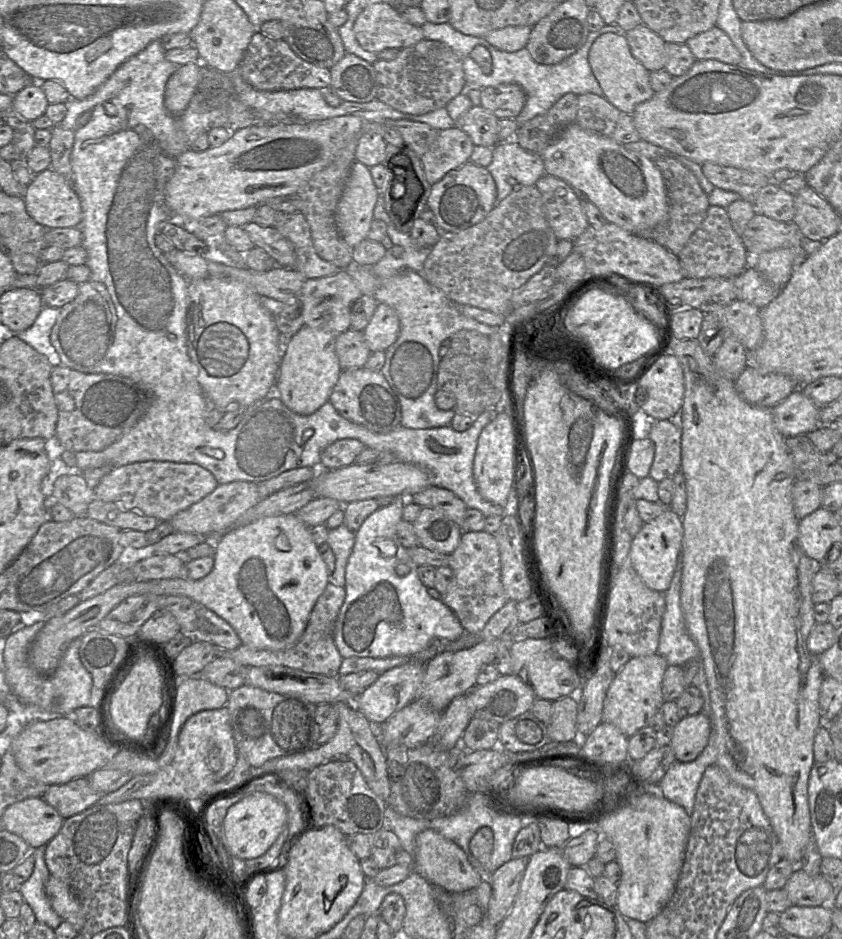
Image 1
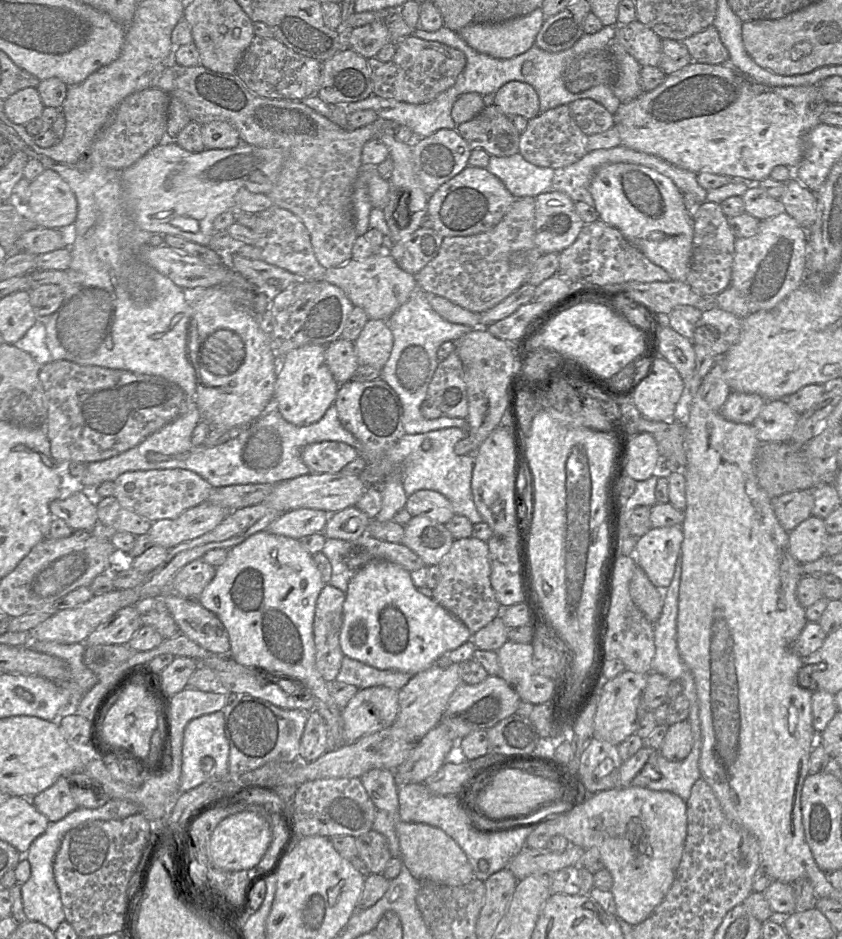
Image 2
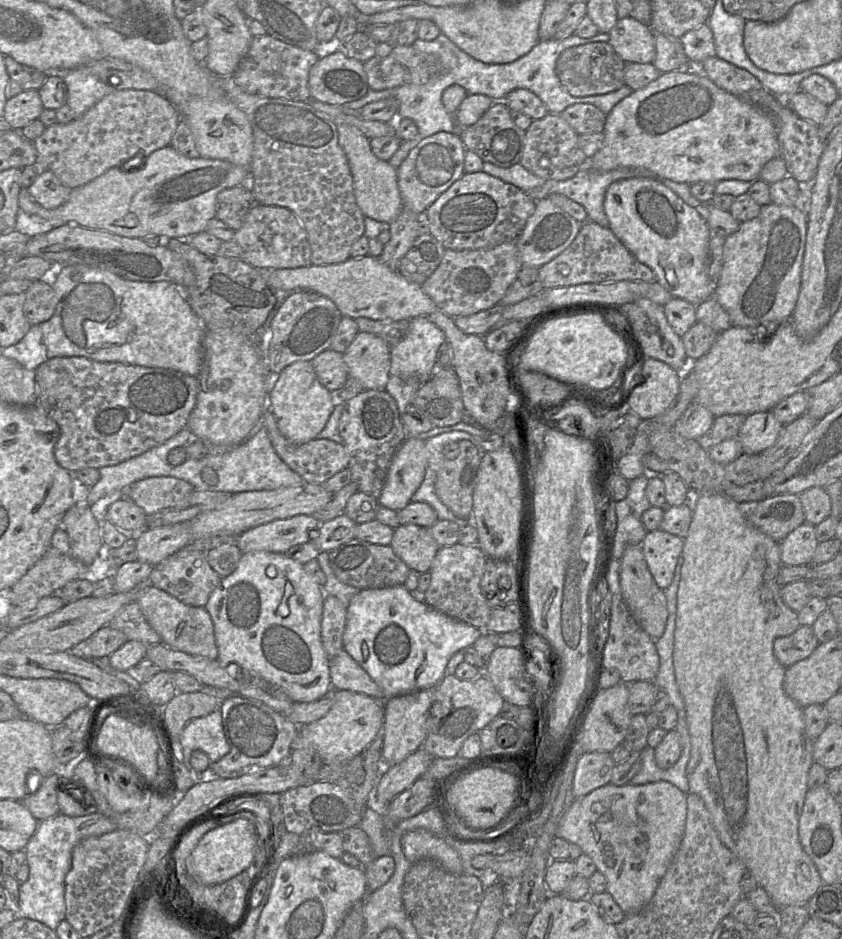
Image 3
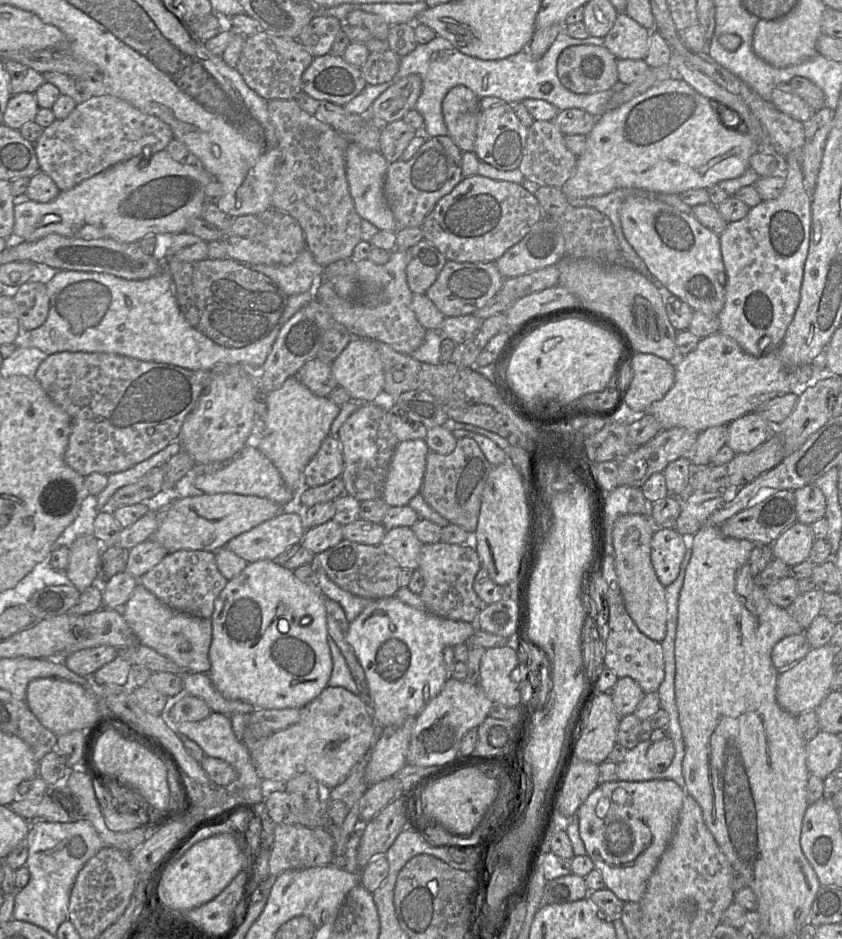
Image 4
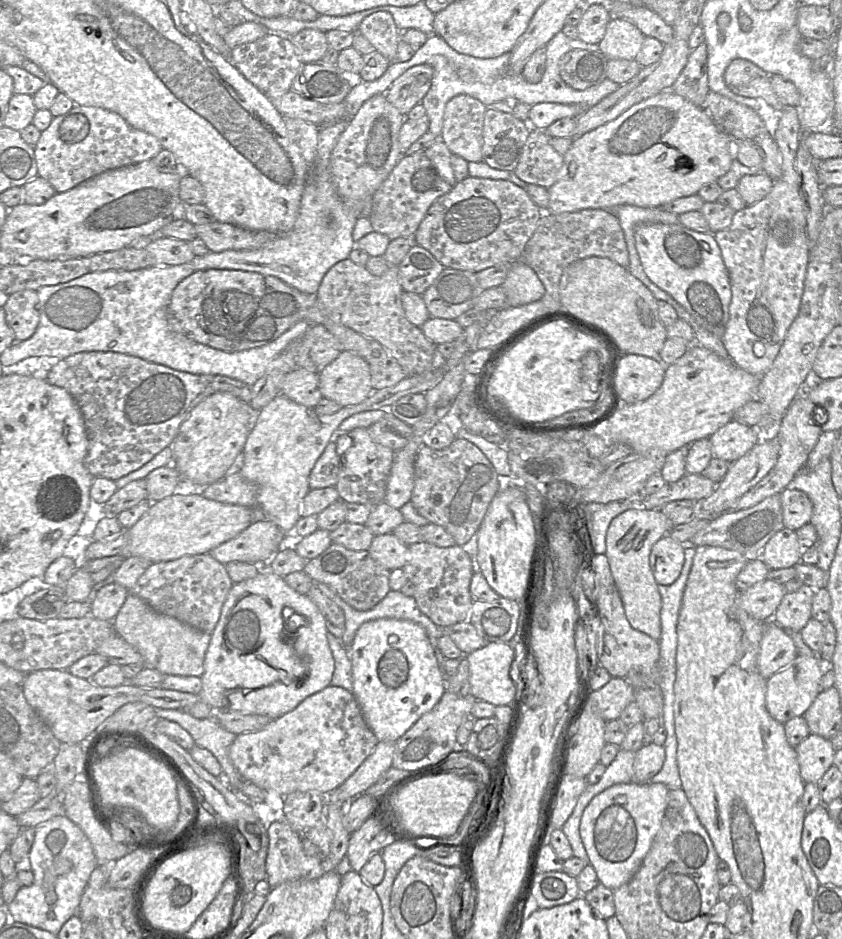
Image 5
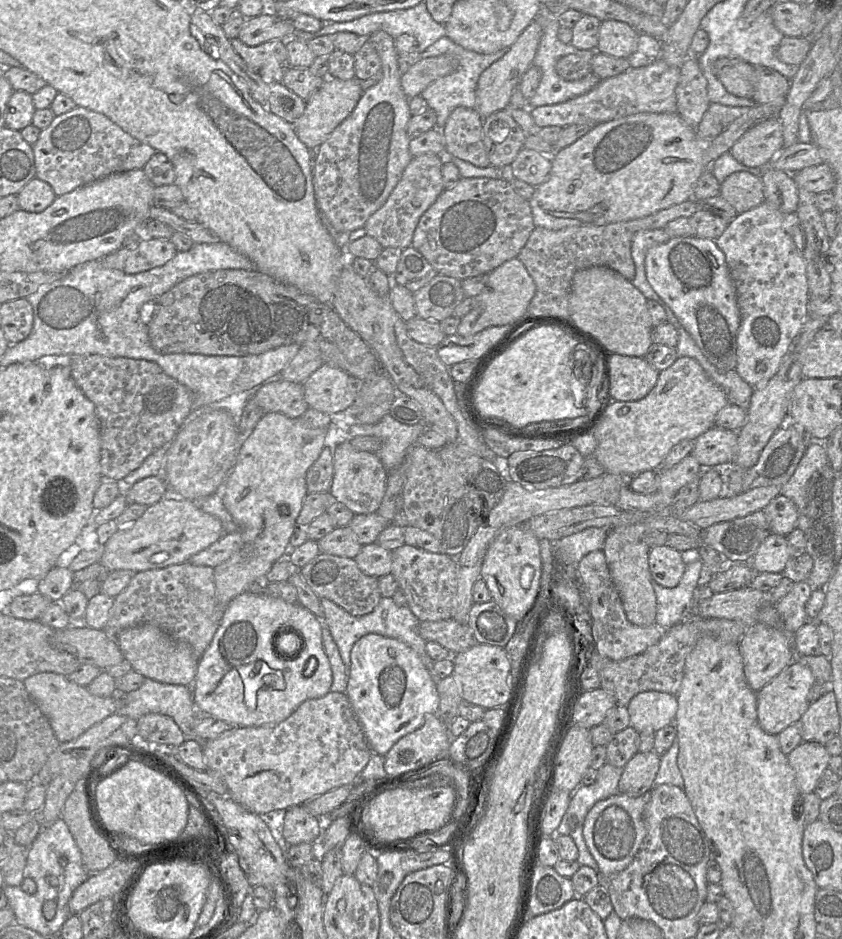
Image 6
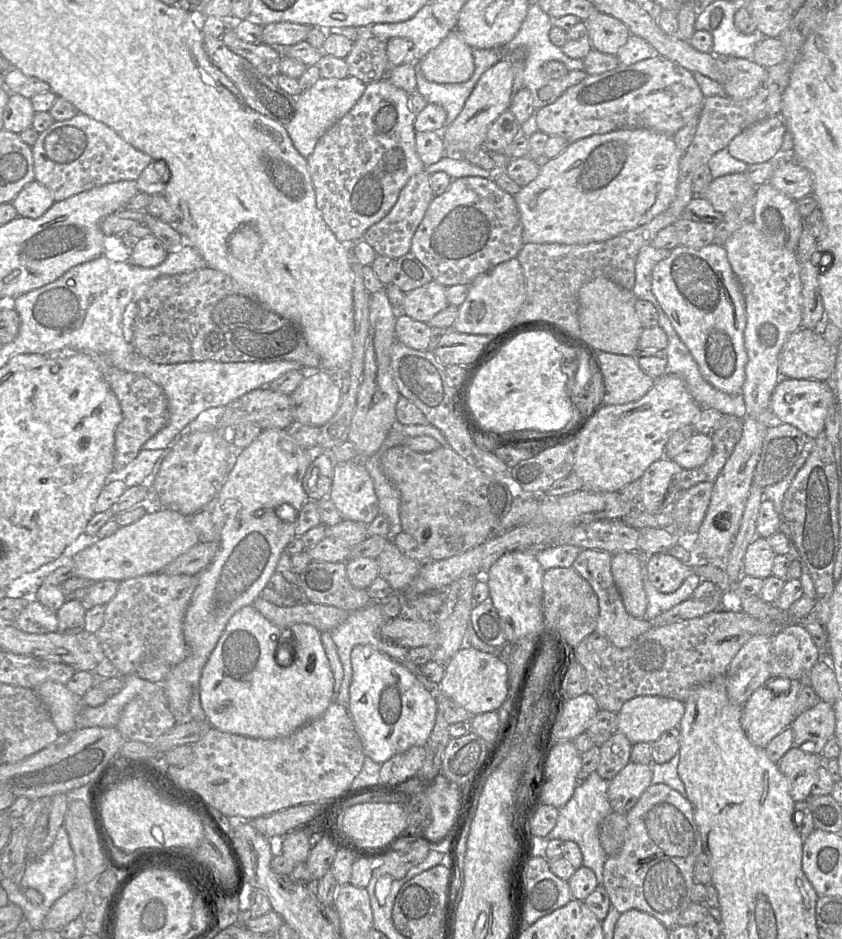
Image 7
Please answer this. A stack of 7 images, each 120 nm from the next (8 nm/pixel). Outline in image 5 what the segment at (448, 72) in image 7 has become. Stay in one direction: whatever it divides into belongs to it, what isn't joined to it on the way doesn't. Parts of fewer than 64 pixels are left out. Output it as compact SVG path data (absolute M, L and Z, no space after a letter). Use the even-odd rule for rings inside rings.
M428 64L415 65L405 71L388 88L385 93L387 100L406 116L430 89L433 68Z

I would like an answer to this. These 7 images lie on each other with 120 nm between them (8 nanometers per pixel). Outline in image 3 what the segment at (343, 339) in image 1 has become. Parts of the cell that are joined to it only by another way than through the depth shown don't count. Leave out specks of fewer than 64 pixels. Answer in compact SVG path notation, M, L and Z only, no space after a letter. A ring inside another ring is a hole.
M326 349L311 361L319 382L330 392L341 389L349 378L342 353Z

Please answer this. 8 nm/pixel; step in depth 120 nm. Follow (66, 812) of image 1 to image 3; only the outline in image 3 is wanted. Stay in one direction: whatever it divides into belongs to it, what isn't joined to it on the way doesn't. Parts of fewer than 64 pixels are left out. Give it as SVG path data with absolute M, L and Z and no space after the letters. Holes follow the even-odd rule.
M59 770L52 774L45 780L36 794L21 801L38 821L46 820L60 813L57 788L63 779L63 773L65 773L64 770Z

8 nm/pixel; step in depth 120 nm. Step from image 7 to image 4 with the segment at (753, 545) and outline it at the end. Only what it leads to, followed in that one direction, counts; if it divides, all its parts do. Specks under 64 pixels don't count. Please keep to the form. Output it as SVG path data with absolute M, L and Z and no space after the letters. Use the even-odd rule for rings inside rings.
M796 521L771 545L774 559L793 567L809 558L814 537L810 526Z

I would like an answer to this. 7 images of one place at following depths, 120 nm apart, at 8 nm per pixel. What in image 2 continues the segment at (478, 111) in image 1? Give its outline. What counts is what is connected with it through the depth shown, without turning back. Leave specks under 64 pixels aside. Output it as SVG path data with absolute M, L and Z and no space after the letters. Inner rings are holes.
M494 104L484 107L473 119L457 125L456 131L471 150L483 149L489 155L498 157L519 152L521 133Z

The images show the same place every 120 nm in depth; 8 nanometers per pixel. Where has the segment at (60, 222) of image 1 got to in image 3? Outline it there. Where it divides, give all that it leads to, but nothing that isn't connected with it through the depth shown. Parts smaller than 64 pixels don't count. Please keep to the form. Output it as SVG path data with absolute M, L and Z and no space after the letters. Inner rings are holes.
M41 169L40 174L27 190L35 202L51 210L63 205L72 189L65 187L52 171Z

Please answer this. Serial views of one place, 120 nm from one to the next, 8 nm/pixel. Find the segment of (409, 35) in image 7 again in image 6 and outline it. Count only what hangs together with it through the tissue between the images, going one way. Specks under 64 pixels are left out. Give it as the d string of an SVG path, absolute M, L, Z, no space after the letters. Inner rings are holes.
M422 1L417 5L407 9L371 13L345 22L324 22L322 28L316 32L307 32L295 29L288 39L297 38L299 40L308 41L322 35L332 35L337 32L352 32L356 33L357 35L364 36L367 39L376 31L385 31L393 38L396 38L401 34L410 34L414 36L418 41L417 52L424 51L439 38L446 36L444 25L436 22L432 18L427 9L426 3Z

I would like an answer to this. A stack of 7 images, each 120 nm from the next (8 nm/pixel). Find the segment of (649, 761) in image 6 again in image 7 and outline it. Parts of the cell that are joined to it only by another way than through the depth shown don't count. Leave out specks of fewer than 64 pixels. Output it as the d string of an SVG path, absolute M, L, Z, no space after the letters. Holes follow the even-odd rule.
M630 761L609 782L607 793L613 811L626 815L652 784L651 781L651 765Z

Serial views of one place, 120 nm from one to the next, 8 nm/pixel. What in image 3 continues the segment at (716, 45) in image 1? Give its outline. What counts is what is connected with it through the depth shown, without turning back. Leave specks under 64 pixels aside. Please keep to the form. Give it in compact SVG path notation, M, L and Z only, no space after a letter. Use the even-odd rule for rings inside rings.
M707 23L685 33L679 43L690 65L699 65L705 59L716 56L713 32Z

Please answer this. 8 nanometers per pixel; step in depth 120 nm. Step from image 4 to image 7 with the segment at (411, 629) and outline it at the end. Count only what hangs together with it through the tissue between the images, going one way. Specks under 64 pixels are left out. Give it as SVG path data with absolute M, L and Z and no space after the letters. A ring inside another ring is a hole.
M359 644L354 646L351 651L351 663L352 663L352 680L349 689L350 698L349 698L348 712L355 725L365 755L370 757L373 761L382 764L385 761L389 760L394 755L405 752L406 750L410 749L413 746L425 746L431 735L437 714L437 701L435 699L435 694L433 693L433 691L427 689L407 668L395 662L387 655L379 652L371 645Z

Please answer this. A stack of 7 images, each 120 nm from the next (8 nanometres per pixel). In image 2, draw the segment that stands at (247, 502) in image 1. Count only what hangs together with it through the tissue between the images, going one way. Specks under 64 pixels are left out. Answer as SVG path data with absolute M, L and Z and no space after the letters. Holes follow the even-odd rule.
M205 501L176 518L153 522L148 534L153 545L170 549L213 530L229 512L221 506Z

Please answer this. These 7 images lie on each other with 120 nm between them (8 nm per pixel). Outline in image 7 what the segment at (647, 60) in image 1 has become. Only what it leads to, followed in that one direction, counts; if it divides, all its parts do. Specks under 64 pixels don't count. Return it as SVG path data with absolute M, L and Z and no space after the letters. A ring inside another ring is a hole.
M600 11L594 12L584 22L592 47L605 54L617 55L631 35L626 24Z

